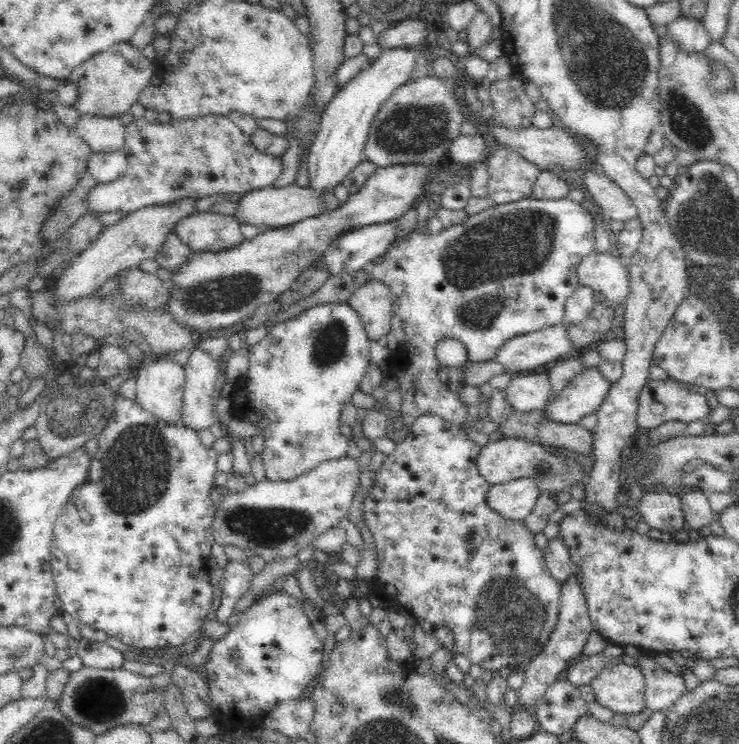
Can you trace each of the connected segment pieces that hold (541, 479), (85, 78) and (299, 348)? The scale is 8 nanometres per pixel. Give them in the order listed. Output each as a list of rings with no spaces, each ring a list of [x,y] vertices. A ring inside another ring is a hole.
[[[502,438],[498,442],[488,442],[481,448],[477,458],[477,469],[480,476],[491,486],[504,484],[517,478],[532,478],[538,483],[540,492],[555,492],[568,490],[575,482],[586,484],[590,476],[593,463],[592,456],[584,458],[584,455],[572,454],[568,450],[552,449],[548,446],[532,443],[523,439]],[[583,459],[582,465],[580,460]]]
[[[130,41],[116,43],[97,52],[71,72],[67,80],[78,85],[78,100],[74,107],[81,115],[116,117],[130,112],[140,91],[150,82],[153,72],[153,63],[144,56],[142,50],[134,47]]]
[[[348,301],[318,304],[318,306],[312,306],[304,312],[300,312],[298,316],[290,318],[284,322],[276,324],[265,335],[262,340],[258,341],[258,344],[254,344],[249,350],[250,369],[248,374],[244,377],[242,382],[242,390],[244,390],[244,396],[232,396],[234,400],[234,412],[238,414],[240,420],[246,420],[252,423],[256,423],[259,428],[263,428],[262,436],[265,436],[266,447],[262,452],[263,462],[265,463],[266,479],[271,481],[289,481],[308,471],[317,467],[322,461],[340,459],[344,456],[348,456],[350,448],[350,438],[340,435],[340,412],[342,408],[357,399],[360,383],[362,383],[363,377],[366,375],[371,363],[369,338],[365,331],[362,319],[358,312],[354,310],[354,307],[348,303]]]

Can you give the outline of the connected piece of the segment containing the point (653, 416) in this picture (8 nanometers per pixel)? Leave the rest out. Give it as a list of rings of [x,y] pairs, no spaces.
[[[669,377],[666,380],[652,380],[652,378],[646,380],[646,384],[638,394],[637,427],[639,429],[654,429],[668,421],[689,423],[705,418],[708,414],[710,409],[706,397]]]

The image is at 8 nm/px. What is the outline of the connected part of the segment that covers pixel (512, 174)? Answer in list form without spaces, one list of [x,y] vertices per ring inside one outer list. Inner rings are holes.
[[[488,138],[488,156],[484,163],[488,167],[487,196],[495,204],[506,204],[530,197],[534,183],[541,170],[536,164],[497,144]]]

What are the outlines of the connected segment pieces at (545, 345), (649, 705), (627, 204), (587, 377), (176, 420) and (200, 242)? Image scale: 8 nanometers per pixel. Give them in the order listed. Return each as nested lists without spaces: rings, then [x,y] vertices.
[[[558,323],[524,335],[514,336],[514,338],[507,340],[502,348],[498,349],[494,361],[504,365],[506,371],[512,375],[546,369],[551,364],[565,360],[577,353],[568,333],[566,333],[566,328],[567,325],[564,323]]]
[[[638,654],[638,661],[645,678],[645,708],[652,712],[670,709],[676,699],[687,691],[680,673],[666,671],[643,654]]]
[[[589,170],[579,176],[579,183],[586,195],[594,200],[599,214],[606,221],[618,220],[626,223],[639,218],[638,207],[635,207],[626,193],[606,175],[598,176]]]
[[[597,366],[586,368],[565,387],[559,398],[554,401],[550,398],[544,408],[545,414],[562,424],[576,424],[585,416],[596,413],[613,384]]]
[[[167,356],[149,360],[139,368],[140,372],[136,377],[136,405],[152,417],[163,420],[166,425],[186,427],[183,419],[185,369]]]
[[[196,211],[181,218],[171,230],[191,252],[224,252],[245,240],[233,215],[212,211]]]

